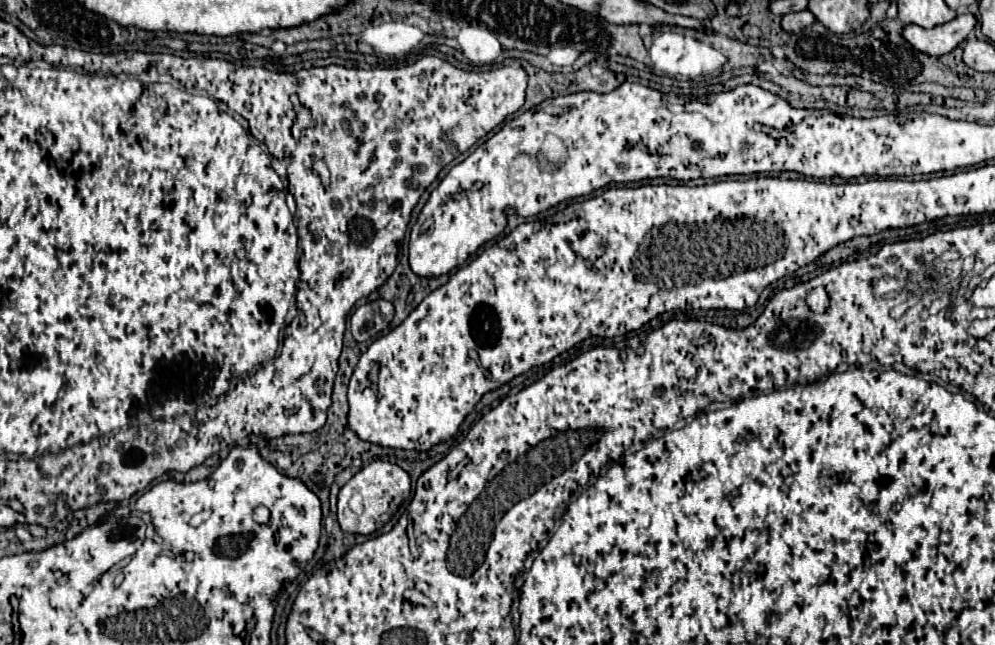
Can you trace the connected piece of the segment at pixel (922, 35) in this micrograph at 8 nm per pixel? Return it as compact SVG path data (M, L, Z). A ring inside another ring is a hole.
M957 15L953 21L937 25L933 29L923 29L919 25L905 25L903 37L909 41L917 51L927 55L945 55L951 53L961 41L965 41L975 27L973 15Z

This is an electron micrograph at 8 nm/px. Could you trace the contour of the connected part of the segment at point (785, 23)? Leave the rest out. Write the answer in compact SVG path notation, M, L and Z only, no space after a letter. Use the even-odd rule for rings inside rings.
M805 9L805 11L797 11L797 13L787 13L787 15L783 17L783 21L781 21L781 27L783 27L785 31L789 31L789 33L797 33L797 31L801 31L803 27L811 25L813 21L815 21L815 15L813 15L809 9Z

